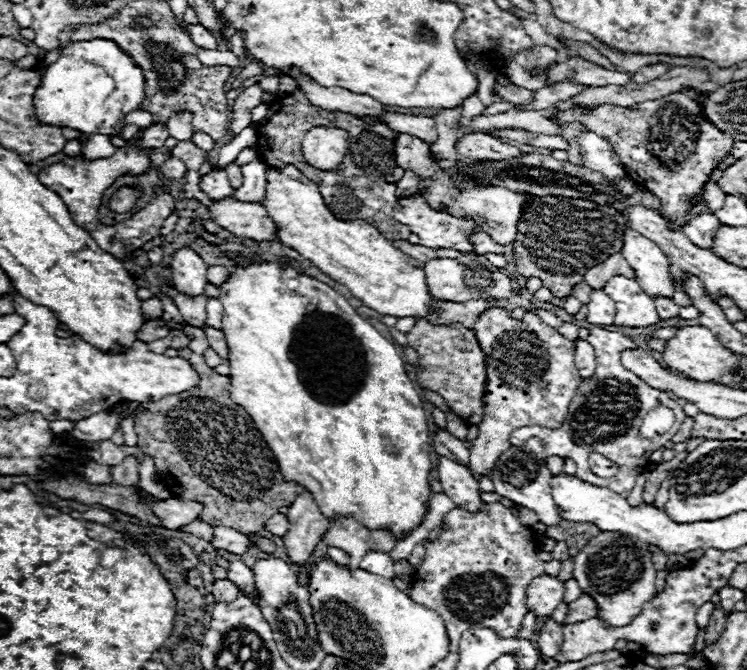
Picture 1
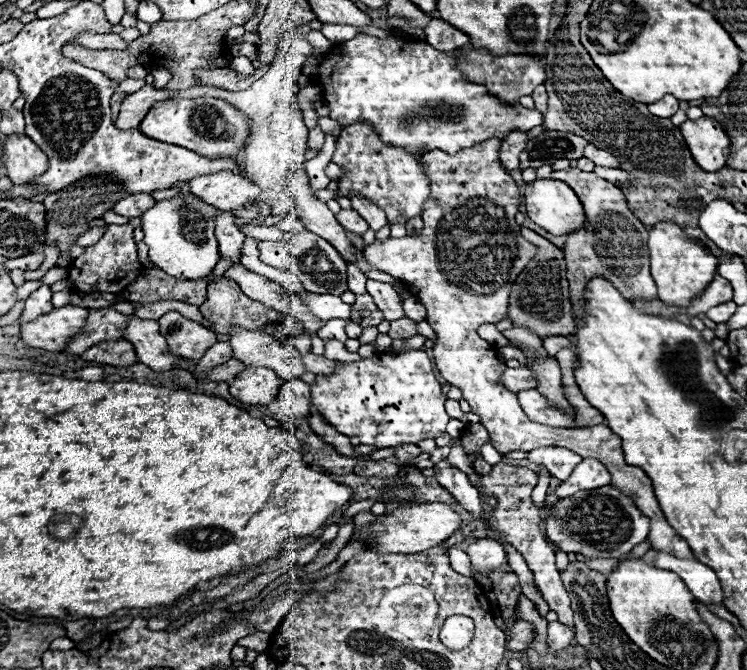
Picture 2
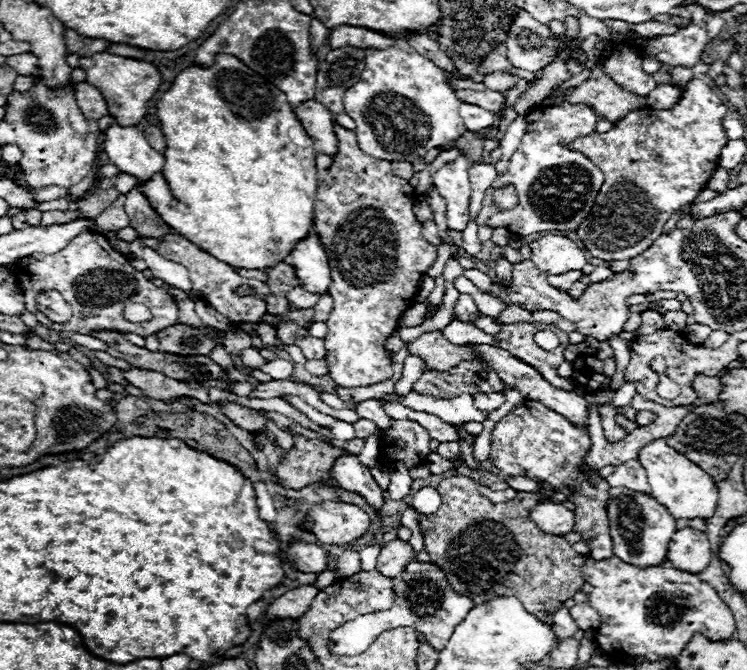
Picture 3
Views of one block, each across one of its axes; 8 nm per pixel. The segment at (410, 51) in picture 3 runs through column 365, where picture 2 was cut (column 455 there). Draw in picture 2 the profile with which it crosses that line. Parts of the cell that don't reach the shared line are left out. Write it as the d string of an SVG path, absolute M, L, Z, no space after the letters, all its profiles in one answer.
M358 34L326 52L314 48L306 62L318 66L314 82L322 84L332 120L342 126L366 120L376 126L384 142L402 146L408 152L440 148L456 154L492 136L504 138L514 130L530 130L544 122L540 112L502 104L480 84L466 82L454 68L454 54L454 50L440 52L414 38L404 40L400 34L390 34L388 38Z

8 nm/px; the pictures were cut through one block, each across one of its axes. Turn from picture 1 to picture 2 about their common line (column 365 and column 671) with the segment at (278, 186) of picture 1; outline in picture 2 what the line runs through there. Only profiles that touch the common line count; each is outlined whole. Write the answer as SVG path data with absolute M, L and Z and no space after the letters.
M658 222L650 228L648 250L652 278L658 286L658 298L672 306L688 306L690 300L712 282L718 268L718 260L702 244L688 238L684 230L674 222Z

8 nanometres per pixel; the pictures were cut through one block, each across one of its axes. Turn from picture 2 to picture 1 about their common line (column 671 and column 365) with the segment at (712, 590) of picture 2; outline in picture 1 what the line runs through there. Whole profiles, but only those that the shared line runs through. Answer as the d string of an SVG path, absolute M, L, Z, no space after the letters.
M368 552L362 562L360 562L360 568L362 570L368 570L372 574L378 574L378 576L388 576L388 578L394 578L394 566L392 566L392 558L388 556L388 552Z

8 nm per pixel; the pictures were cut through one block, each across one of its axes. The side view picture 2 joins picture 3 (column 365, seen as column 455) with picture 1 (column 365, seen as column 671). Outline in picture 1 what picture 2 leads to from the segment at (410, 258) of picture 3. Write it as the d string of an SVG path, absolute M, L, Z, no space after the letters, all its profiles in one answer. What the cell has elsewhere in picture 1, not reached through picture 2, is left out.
M352 516L344 518L334 518L332 526L324 534L322 542L326 546L336 546L342 548L350 554L350 564L348 568L356 570L362 556L368 554L370 550L384 550L390 552L396 546L396 536L390 530L368 530L362 524L356 524Z

